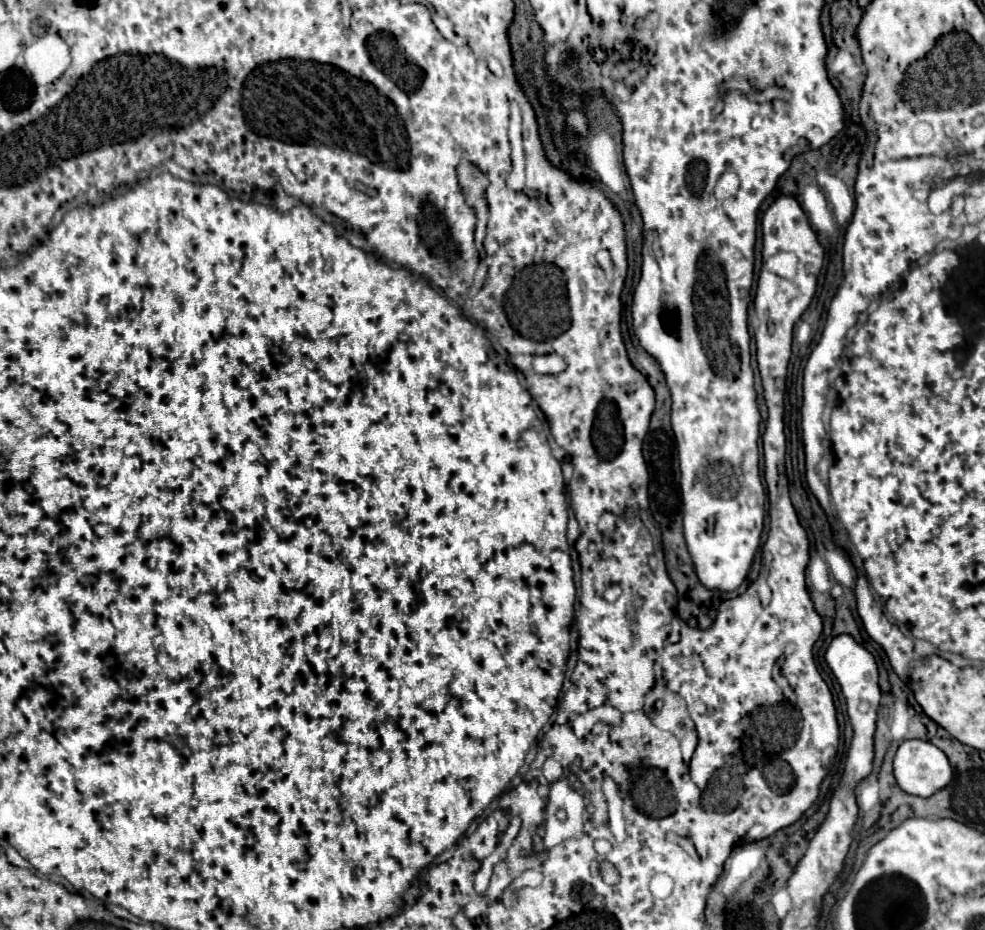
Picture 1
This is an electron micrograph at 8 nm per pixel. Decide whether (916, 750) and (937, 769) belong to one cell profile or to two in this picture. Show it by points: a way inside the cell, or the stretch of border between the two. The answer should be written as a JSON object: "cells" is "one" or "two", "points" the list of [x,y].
{"cells":"one","points":[[927,758]]}

